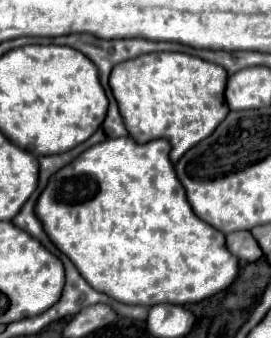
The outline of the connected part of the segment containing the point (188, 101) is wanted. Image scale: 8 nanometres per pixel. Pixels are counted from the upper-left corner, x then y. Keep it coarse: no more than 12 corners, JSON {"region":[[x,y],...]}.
{"region":[[186,53],[118,63],[130,137],[176,163],[230,113],[226,69]]}

